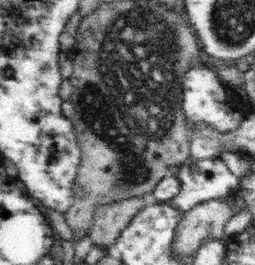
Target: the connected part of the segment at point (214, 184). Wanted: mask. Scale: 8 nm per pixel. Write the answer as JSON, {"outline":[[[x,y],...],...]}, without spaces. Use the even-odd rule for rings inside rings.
{"outline":[[[220,157],[185,161],[174,167],[169,176],[179,182],[173,205],[183,213],[209,198],[235,196],[239,187],[238,177]]]}

